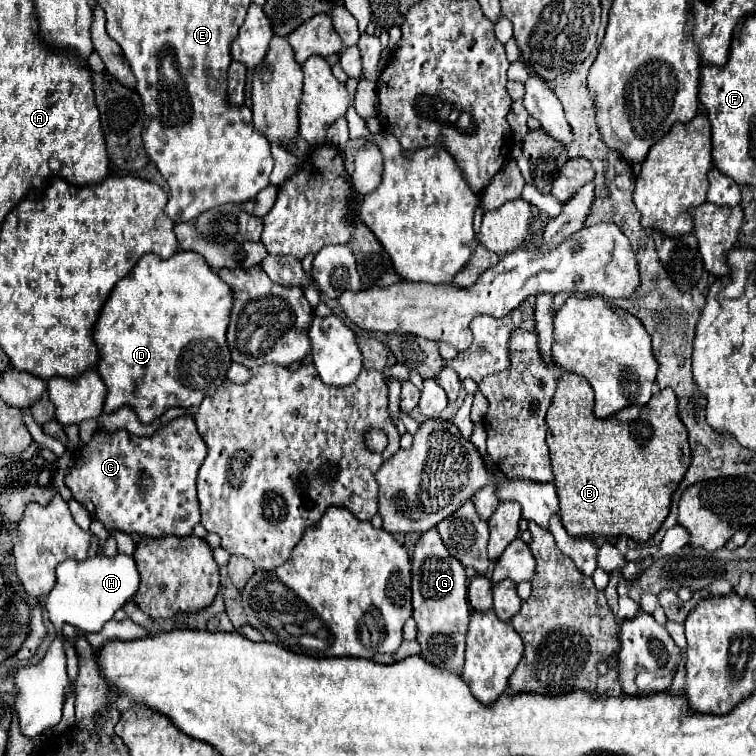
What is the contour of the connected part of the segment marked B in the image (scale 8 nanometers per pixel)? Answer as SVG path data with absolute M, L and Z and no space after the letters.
M563 371L557 379L557 391L547 411L547 445L551 451L551 467L561 505L559 517L563 527L575 537L623 535L643 543L665 521L671 493L677 489L691 463L687 431L677 417L677 397L673 389L663 389L659 395L653 395L647 405L621 409L621 413L607 419L597 419L593 415L593 406L594 392L588 381L571 371Z

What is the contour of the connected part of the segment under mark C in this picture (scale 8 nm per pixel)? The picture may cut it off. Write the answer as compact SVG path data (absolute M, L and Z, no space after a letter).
M183 415L173 419L169 425L161 427L151 437L137 437L129 431L107 433L99 429L93 439L77 453L75 467L69 471L65 485L71 489L73 499L77 499L93 519L101 521L107 531L125 531L129 535L163 537L191 535L193 527L199 523L199 501L195 491L197 471L207 455L207 445L197 433L193 415Z

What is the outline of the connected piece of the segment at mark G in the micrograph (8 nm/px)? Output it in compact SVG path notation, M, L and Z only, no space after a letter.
M437 529L421 535L413 549L411 561L413 575L413 619L417 623L417 643L421 645L421 657L439 665L441 669L451 669L453 673L463 673L463 653L465 653L465 633L471 617L471 607L467 601L467 577L465 567L449 555Z

